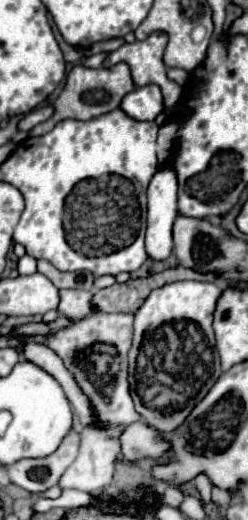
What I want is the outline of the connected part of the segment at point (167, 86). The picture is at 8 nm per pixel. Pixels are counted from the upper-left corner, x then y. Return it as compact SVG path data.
M154 32L142 42L122 44L118 50L110 52L104 60L104 66L114 66L118 62L126 62L130 66L132 78L136 86L158 84L164 94L164 106L176 106L182 98L182 86L168 80L166 66L162 62L162 54L166 48L168 36L164 32Z

